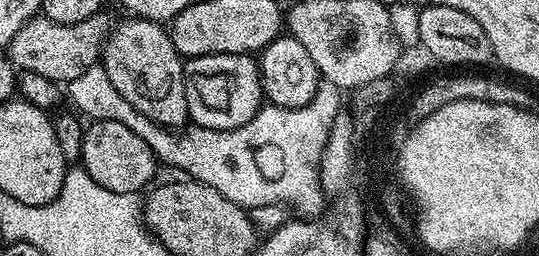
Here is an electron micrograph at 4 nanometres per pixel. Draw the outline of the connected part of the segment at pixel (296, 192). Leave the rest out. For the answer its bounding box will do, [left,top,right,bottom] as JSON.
[66,63,342,212]

